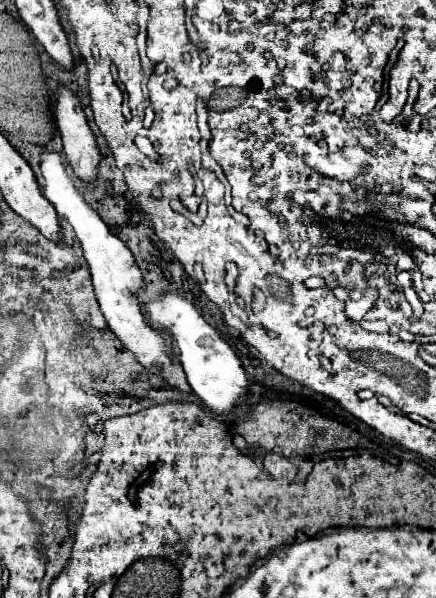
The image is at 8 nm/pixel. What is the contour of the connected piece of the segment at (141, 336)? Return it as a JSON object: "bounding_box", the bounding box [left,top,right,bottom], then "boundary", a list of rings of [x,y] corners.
{"bounding_box":[41,151,191,391],"boundary":[[[43,151],[41,153],[41,173],[43,173],[43,179],[45,179],[43,195],[55,207],[55,211],[67,219],[67,223],[75,231],[75,237],[81,243],[83,257],[85,257],[85,261],[89,265],[89,271],[91,271],[95,297],[97,297],[97,303],[101,307],[101,313],[103,313],[109,329],[121,339],[121,343],[137,357],[137,361],[141,365],[159,373],[163,379],[167,379],[167,383],[171,387],[177,387],[181,391],[191,391],[187,387],[181,365],[173,363],[169,359],[171,341],[169,341],[167,333],[159,333],[143,321],[143,315],[139,311],[139,299],[133,297],[143,287],[143,277],[141,277],[139,267],[135,265],[135,259],[133,259],[129,247],[117,235],[111,233],[111,229],[103,223],[99,213],[93,211],[91,205],[85,201],[85,197],[77,191],[71,177],[67,175],[65,159],[63,159],[61,153]]]}

